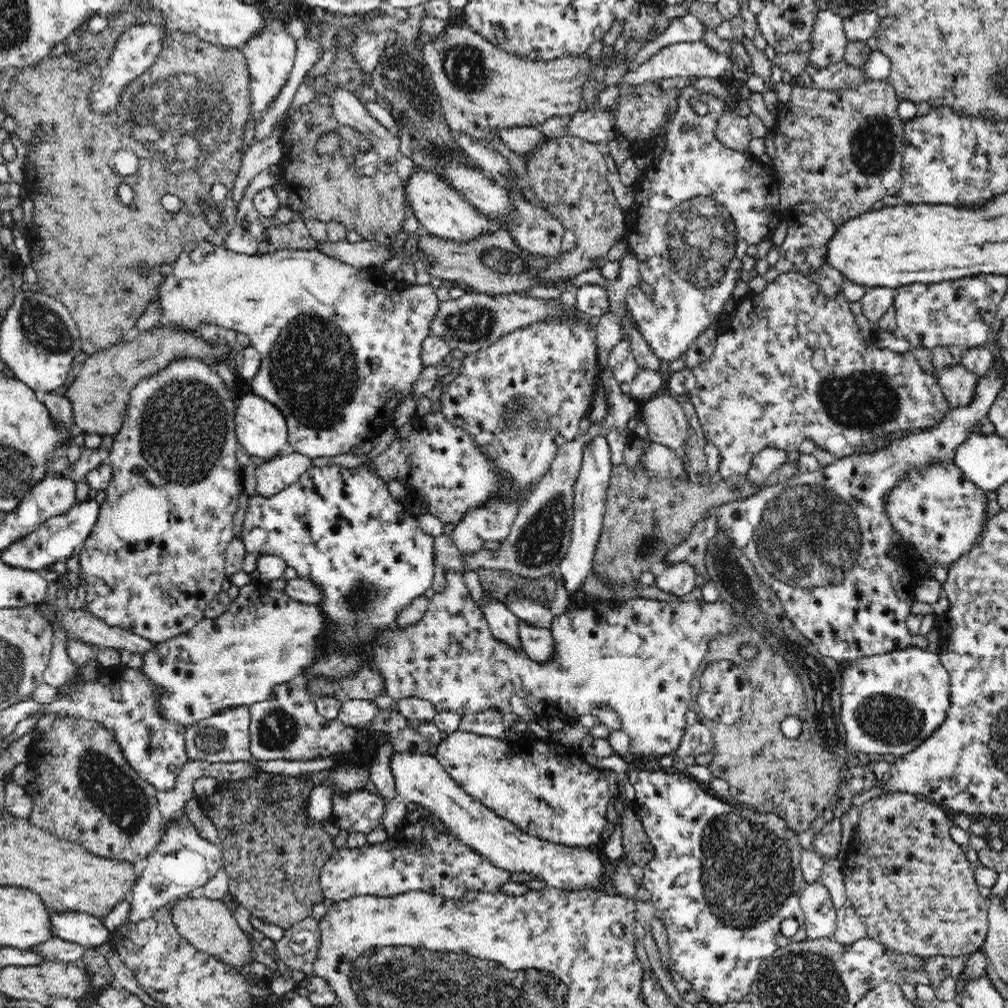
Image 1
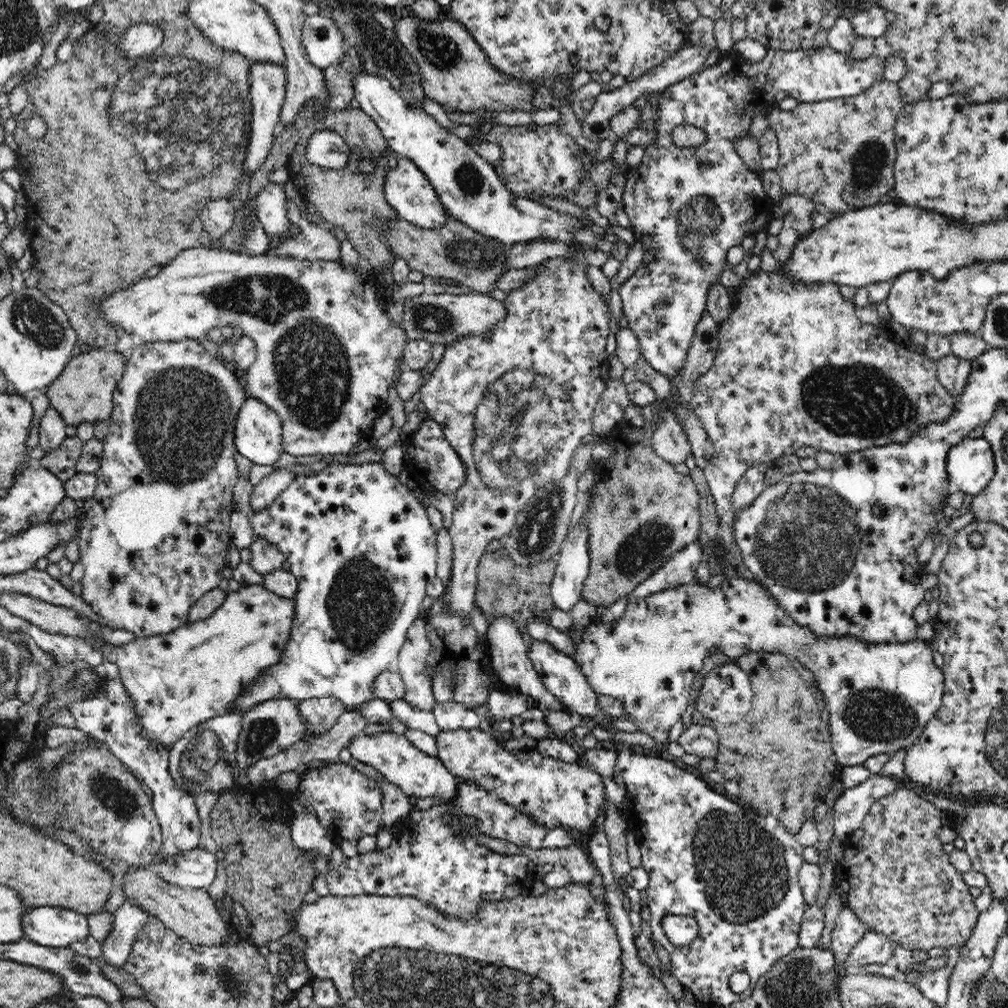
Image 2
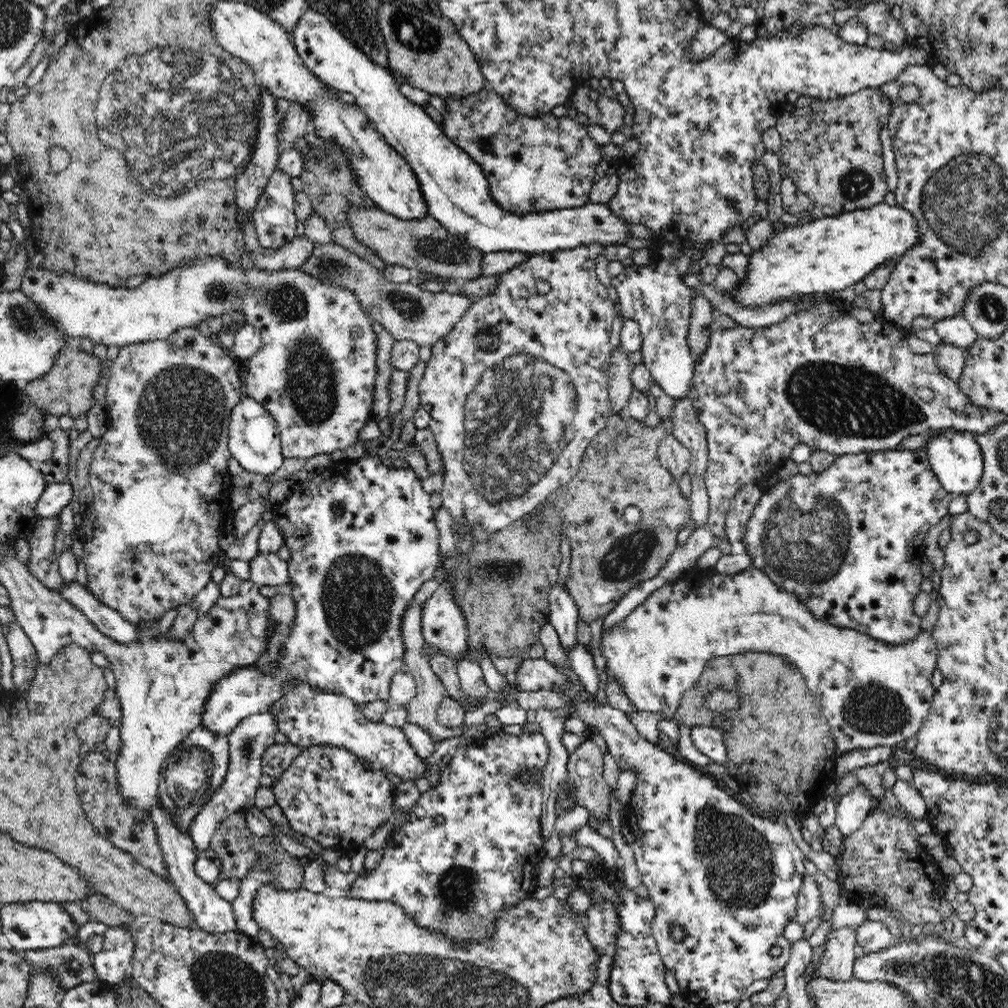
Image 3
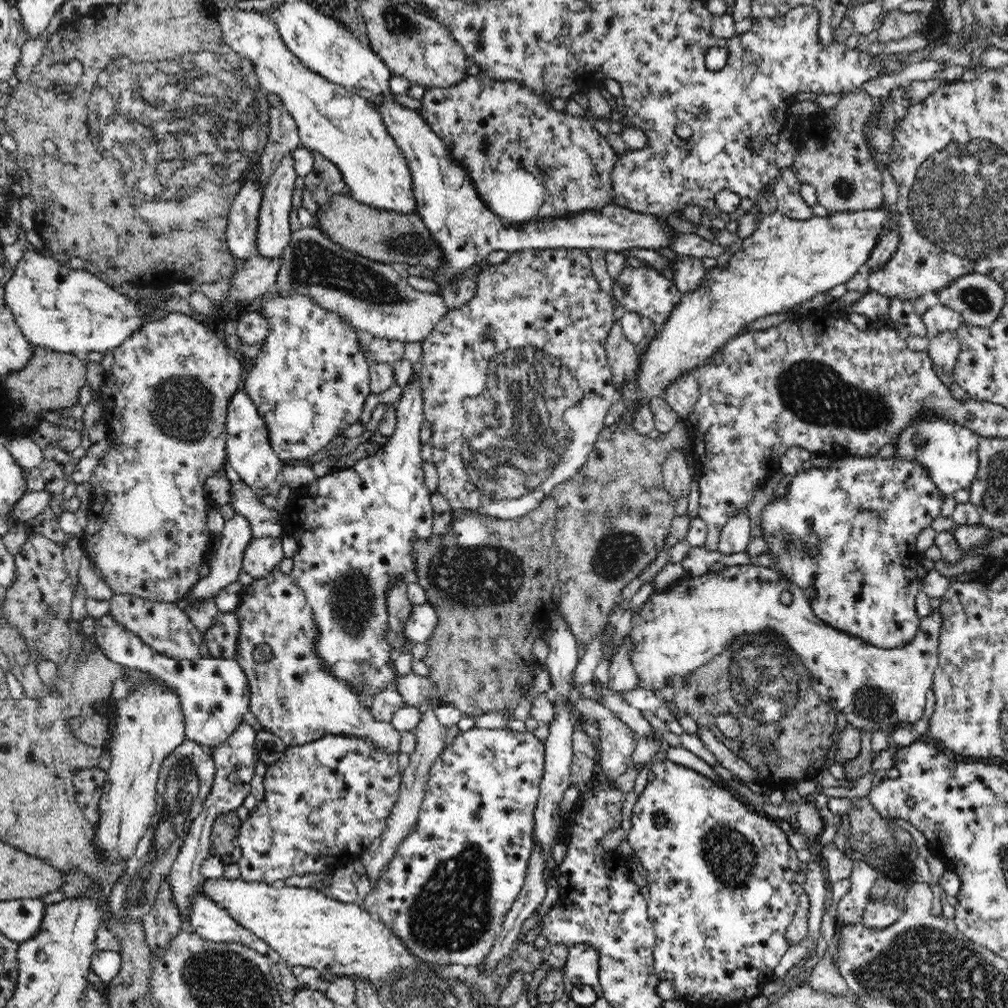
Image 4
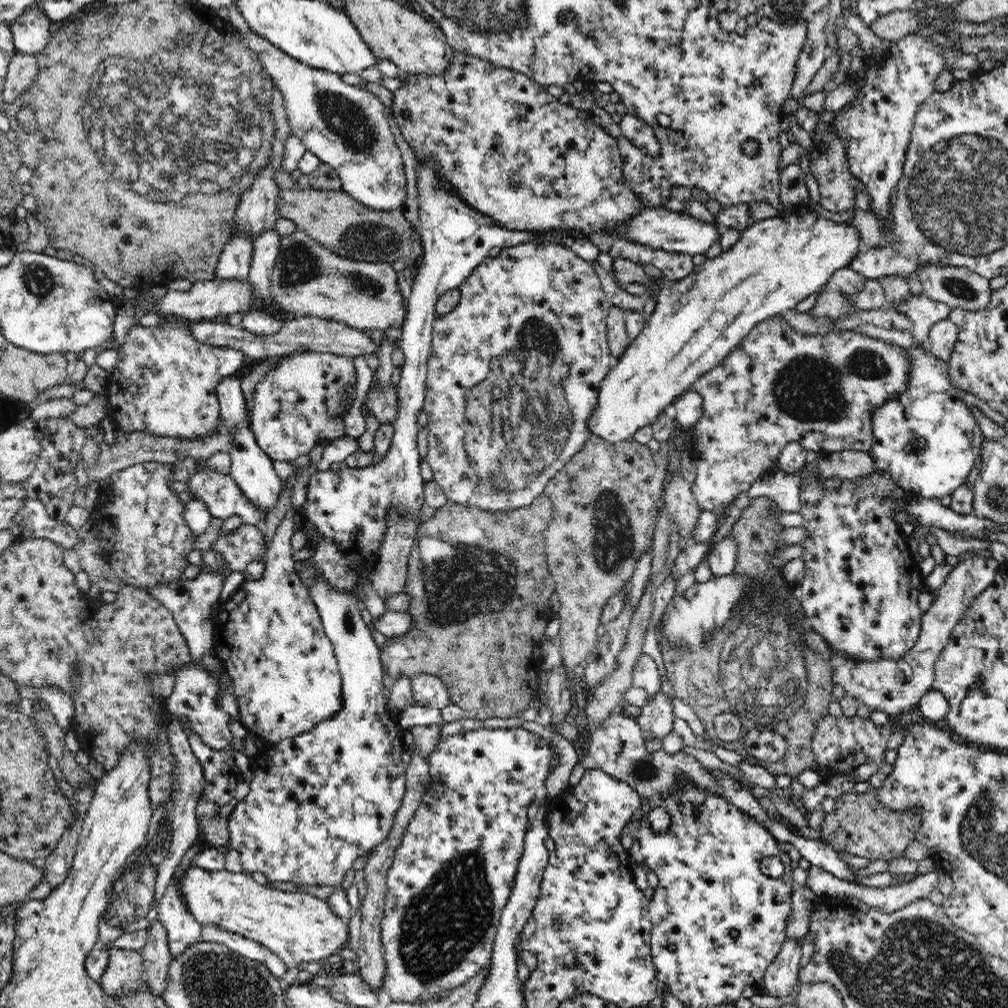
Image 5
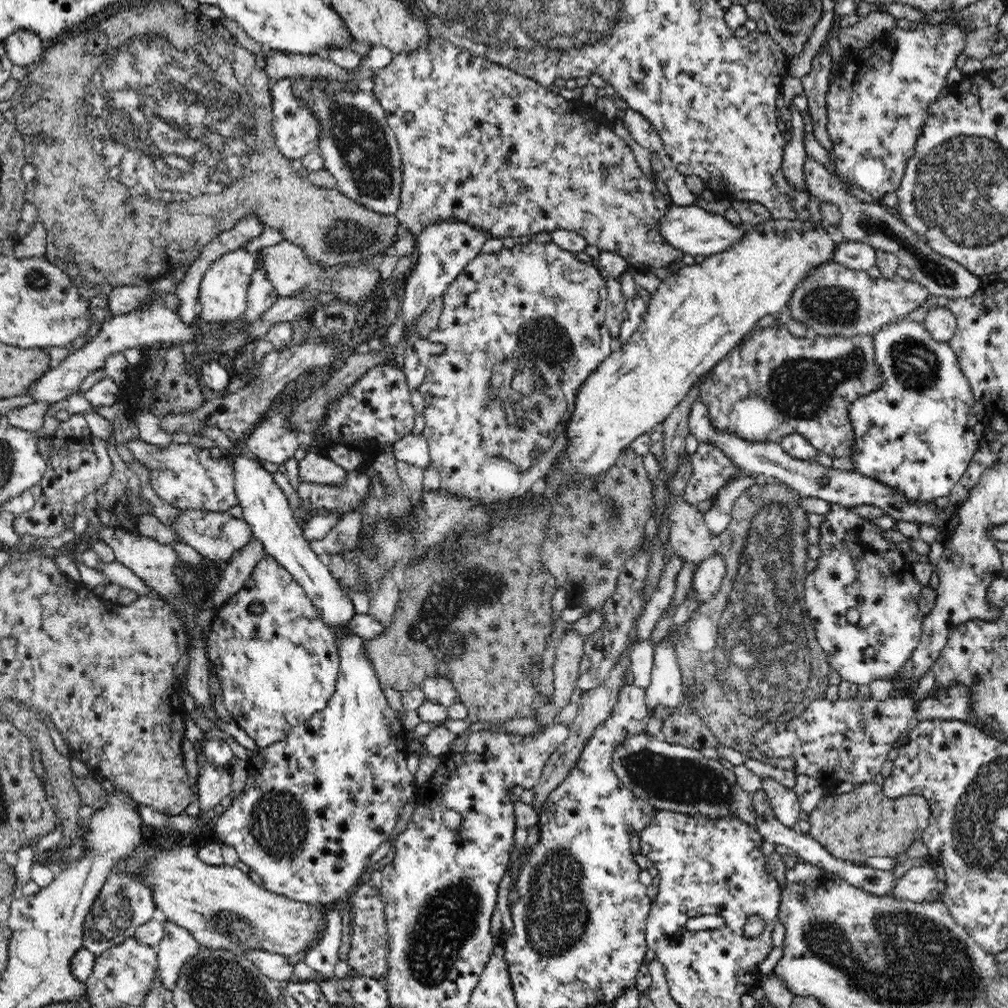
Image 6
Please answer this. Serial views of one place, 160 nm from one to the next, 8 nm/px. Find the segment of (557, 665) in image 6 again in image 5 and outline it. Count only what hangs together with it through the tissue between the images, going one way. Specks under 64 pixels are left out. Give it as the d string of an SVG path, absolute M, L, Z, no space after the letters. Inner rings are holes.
M590 434L584 446L548 481L547 488L543 490L543 494L551 500L553 506L553 517L552 520L549 520L547 527L544 529L543 538L545 539L544 545L545 554L547 555L547 565L549 566L550 574L552 574L552 579L556 586L555 592L557 592L558 597L560 597L561 607L559 608L559 612L555 612L555 616L560 620L558 647L568 675L570 674L570 670L574 670L578 664L584 664L588 654L592 653L594 648L596 648L598 631L600 630L599 626L601 624L600 616L602 616L606 602L630 582L636 570L636 562L638 562L640 556L645 552L650 553L651 546L653 545L655 522L658 521L659 510L664 507L665 504L663 482L665 481L665 474L667 473L668 461L668 444L662 444L662 450L660 450L660 452L652 453L646 443L636 442L633 438L622 440L622 442L608 442L600 438L599 435Z

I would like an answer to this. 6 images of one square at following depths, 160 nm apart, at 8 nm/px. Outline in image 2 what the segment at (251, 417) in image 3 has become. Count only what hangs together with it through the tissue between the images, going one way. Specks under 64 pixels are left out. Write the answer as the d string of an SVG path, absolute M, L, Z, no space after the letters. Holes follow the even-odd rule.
M249 397L240 407L235 422L235 448L237 451L251 460L259 472L270 469L283 453L282 421L275 410L264 404L257 398Z

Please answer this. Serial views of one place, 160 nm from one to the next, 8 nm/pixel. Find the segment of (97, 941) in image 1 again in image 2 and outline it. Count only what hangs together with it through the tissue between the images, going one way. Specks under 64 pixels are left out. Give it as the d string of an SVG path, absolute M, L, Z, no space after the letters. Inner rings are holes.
M62 907L29 908L22 927L24 940L54 948L70 947L90 935L87 915Z

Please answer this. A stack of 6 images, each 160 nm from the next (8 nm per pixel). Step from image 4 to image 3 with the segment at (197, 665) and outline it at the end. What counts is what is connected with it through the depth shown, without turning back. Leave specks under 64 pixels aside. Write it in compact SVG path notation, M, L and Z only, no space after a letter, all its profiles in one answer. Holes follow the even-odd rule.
M367 456L357 459L353 463L334 462L327 467L316 469L309 473L307 479L296 482L287 499L280 505L273 506L273 518L276 525L282 531L284 544L290 548L291 557L287 562L291 584L293 602L296 604L296 615L291 622L289 638L285 640L285 646L281 648L281 654L276 662L268 666L268 670L259 670L258 666L240 667L236 674L228 675L220 686L216 686L216 694L208 700L208 706L204 708L204 721L201 725L216 734L229 734L242 722L244 718L270 711L272 704L282 698L287 692L287 686L296 681L304 682L314 689L322 689L335 695L344 695L350 698L358 706L364 706L369 702L389 700L390 680L396 672L406 670L404 660L404 641L400 630L402 616L406 608L416 606L414 596L420 590L420 586L428 580L434 579L434 573L439 567L439 534L435 523L434 507L431 503L431 495L424 491L422 480L414 473L410 465L406 468L393 468L386 466L378 456ZM64 584L58 592L61 596L74 604L100 631L108 638L116 640L118 643L136 643L140 640L136 628L118 614L112 608L99 602L86 588L80 584Z

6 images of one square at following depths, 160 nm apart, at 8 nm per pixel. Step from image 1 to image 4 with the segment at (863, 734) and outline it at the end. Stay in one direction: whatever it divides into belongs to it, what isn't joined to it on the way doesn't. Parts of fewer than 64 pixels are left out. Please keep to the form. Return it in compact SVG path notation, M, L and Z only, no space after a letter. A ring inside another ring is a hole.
M746 564L746 565L736 565L730 566L727 565L720 572L712 572L709 571L704 575L700 575L698 577L694 577L692 582L690 582L690 578L682 578L680 582L678 582L678 586L674 588L674 590L670 590L670 592L660 592L654 593L650 596L648 602L646 602L634 616L634 630L632 630L629 634L632 642L632 651L629 654L629 660L632 661L632 668L636 671L636 676L638 677L638 685L642 686L642 689L648 689L652 692L656 691L656 688L660 690L662 686L666 686L666 682L672 678L672 676L689 676L689 674L696 670L696 668L700 668L700 666L704 666L706 663L710 662L716 654L720 654L724 652L724 648L736 638L736 636L740 636L740 634L752 634L752 636L758 635L758 632L766 632L766 630L772 630L772 632L778 632L780 636L788 645L789 649L792 651L794 656L798 656L802 666L810 673L812 688L820 695L820 700L824 701L825 705L834 706L836 710L840 710L844 716L846 716L846 720L850 722L850 724L854 724L858 730L870 730L870 732L874 732L874 730L890 730L890 728L898 727L900 722L908 722L908 724L914 724L918 718L922 719L925 713L926 706L926 694L928 694L928 690L930 690L930 686L933 685L933 674L937 669L939 663L939 637L941 634L940 630L941 626L941 615L939 610L934 610L934 612L930 613L930 616L926 618L921 618L919 624L919 632L916 634L916 637L904 647L894 647L893 649L880 649L879 647L872 646L870 643L864 642L864 640L860 638L856 638L854 635L848 635L844 633L842 630L836 630L831 626L828 626L826 622L820 620L814 615L812 611L811 605L809 604L809 600L806 599L806 596L802 589L798 587L796 584L788 581L788 578L782 578L781 574L778 574L774 568L766 568L764 566ZM782 592L790 592L792 594L792 602L790 604L782 604L782 600L780 600Z

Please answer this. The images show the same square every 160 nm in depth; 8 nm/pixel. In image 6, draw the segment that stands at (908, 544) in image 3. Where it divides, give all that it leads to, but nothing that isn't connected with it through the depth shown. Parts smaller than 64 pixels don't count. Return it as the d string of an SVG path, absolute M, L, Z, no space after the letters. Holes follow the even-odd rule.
M830 504L830 510L826 514L822 514L822 524L819 526L820 529L820 540L818 540L818 545L822 549L822 554L817 558L817 567L810 573L805 579L805 606L807 607L807 614L809 615L810 621L812 621L812 626L815 630L815 636L817 637L817 642L820 644L824 653L826 653L826 660L829 665L837 670L842 681L849 683L868 684L870 681L879 678L892 678L892 674L896 674L896 671L904 666L904 663L911 657L914 650L919 646L921 640L922 626L925 615L920 611L919 600L920 593L923 590L923 586L918 583L914 578L912 567L909 566L903 559L902 552L896 552L896 546L892 546L892 552L874 552L874 548L868 548L868 542L874 544L878 550L886 550L890 544L884 542L880 536L880 530L878 526L870 524L870 520L862 520L858 514L854 514L852 510L848 508L842 508L841 504ZM850 608L856 608L858 614L860 614L860 619L856 624L850 624L846 618L846 614Z

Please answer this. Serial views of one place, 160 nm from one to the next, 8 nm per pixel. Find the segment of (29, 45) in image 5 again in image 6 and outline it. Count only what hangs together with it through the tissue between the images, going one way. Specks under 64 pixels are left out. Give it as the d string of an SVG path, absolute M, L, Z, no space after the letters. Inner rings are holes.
M20 28L4 41L8 58L18 66L29 66L37 63L44 52L42 39L31 30Z

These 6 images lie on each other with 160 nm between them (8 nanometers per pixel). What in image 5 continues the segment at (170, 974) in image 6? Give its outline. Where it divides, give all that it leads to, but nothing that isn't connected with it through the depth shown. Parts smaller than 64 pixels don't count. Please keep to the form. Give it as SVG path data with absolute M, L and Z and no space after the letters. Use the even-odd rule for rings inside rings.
M190 846L187 854L178 864L171 882L168 884L164 896L159 902L157 918L166 929L171 958L182 954L194 942L202 941L202 927L192 916L182 891L182 882L187 870L194 865L191 860L198 856L195 847Z

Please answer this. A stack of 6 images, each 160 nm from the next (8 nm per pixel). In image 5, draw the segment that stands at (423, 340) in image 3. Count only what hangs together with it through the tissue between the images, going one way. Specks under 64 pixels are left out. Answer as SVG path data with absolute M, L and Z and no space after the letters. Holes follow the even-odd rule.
M296 231L291 236L282 237L276 266L270 276L272 298L284 310L294 312L299 317L320 316L340 323L346 322L349 327L358 330L388 330L392 326L403 326L404 306L402 294L396 284L396 273L391 263L364 262L343 255L334 254L330 248L315 242L312 236L303 231Z

